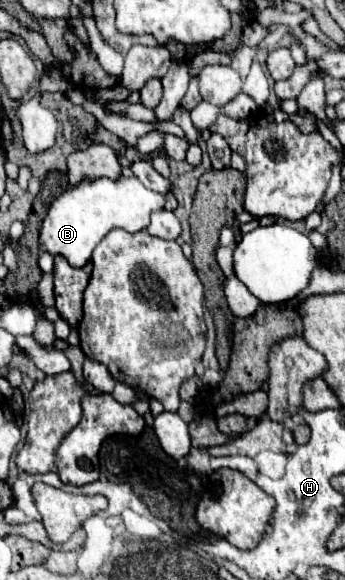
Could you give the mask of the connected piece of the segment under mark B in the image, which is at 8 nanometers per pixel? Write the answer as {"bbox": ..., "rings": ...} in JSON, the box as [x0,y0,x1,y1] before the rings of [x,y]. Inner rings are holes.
{"bbox":[40,177,164,267],"rings":[[[120,177],[118,181],[96,179],[84,181],[78,187],[64,191],[48,209],[40,229],[40,251],[62,255],[72,267],[84,267],[96,245],[112,231],[124,229],[128,233],[144,231],[150,223],[150,213],[164,207],[164,195],[148,191],[136,177]]]}

